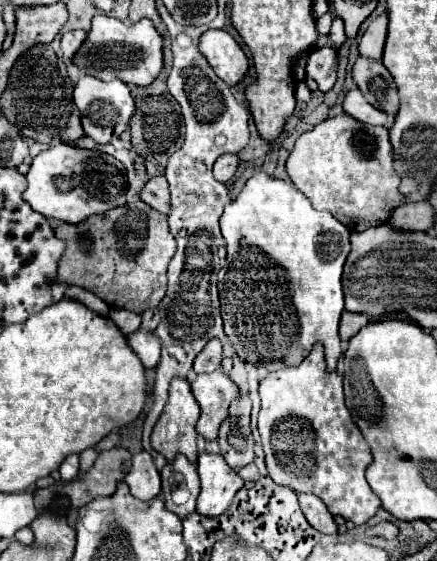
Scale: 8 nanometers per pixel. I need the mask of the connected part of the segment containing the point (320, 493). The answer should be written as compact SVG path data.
M315 343L299 365L275 369L261 379L259 435L269 477L275 483L287 485L297 493L315 493L333 515L361 525L375 515L381 501L365 481L371 451L345 407L341 383L341 375L325 367L323 345Z

